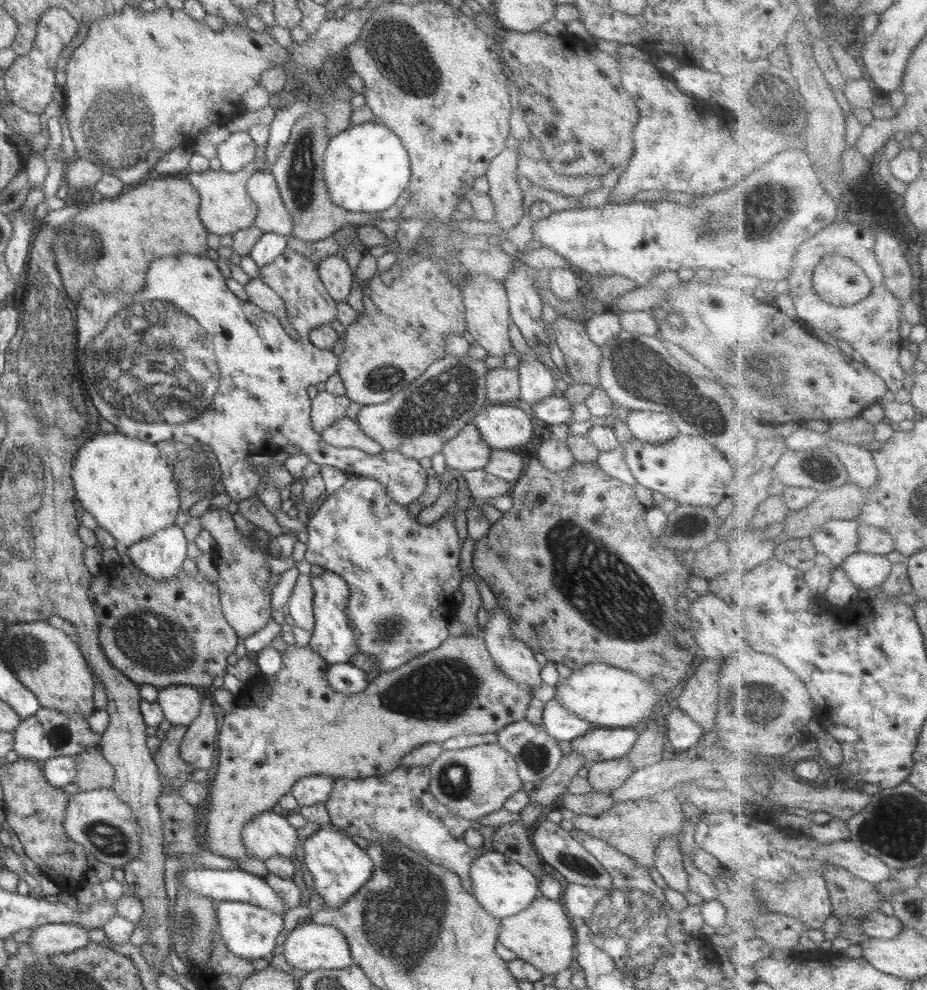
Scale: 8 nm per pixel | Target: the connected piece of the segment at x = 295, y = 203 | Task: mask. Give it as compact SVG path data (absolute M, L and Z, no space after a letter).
M314 103L308 106L308 111L302 119L292 127L290 140L284 145L279 158L270 166L271 176L275 179L285 209L291 216L293 227L291 236L304 242L317 242L333 236L338 229L352 223L359 225L373 224L376 213L355 212L342 208L330 200L328 189L324 182L323 155L330 137L326 133L325 117Z

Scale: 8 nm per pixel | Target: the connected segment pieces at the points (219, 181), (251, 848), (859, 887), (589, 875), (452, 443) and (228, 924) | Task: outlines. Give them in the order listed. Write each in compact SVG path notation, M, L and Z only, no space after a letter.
M248 168L236 173L228 173L221 170L216 172L216 170L210 169L207 172L202 172L202 174L192 172L186 176L186 180L192 184L192 187L200 195L199 219L209 233L220 237L233 236L240 232L240 229L254 225L258 207L246 192L246 184L250 176L252 176L252 172L254 170L248 170Z
M272 809L253 816L241 830L243 846L258 861L282 856L296 857L297 828L294 828L286 814L277 814Z
M835 864L828 866L824 874L828 881L829 893L834 903L835 909L833 914L843 924L841 936L852 943L862 945L871 939L871 936L865 933L864 921L870 918L873 912L882 910L882 904L885 901L880 888L878 888L878 884L859 878L856 874L844 868L844 866L836 866Z
M546 817L539 819L538 828L532 834L532 842L538 851L539 857L546 864L550 864L557 870L569 883L599 886L610 888L612 878L608 872L575 838L564 830L558 823L550 821Z
M471 422L445 442L441 453L445 456L447 466L464 472L483 469L488 464L491 448Z
M217 901L215 902L215 917L217 918L217 932L220 933L226 948L243 959L271 958L276 946L276 937L284 930L284 914L269 912L265 908L253 904Z

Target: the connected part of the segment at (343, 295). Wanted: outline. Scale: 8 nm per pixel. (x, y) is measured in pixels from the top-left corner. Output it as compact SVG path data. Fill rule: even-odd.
M332 255L318 263L318 272L328 294L336 301L347 301L352 288L352 270L346 258Z

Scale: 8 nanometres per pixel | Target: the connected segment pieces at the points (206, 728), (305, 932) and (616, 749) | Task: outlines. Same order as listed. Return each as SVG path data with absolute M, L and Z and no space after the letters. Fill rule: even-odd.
M203 692L200 714L198 714L198 718L187 727L186 734L183 736L182 744L180 745L182 760L189 762L195 769L208 770L208 768L214 764L214 754L216 754L214 744L216 744L217 734L218 720L216 720L216 714L214 714L212 709L212 700L205 697L205 692Z
M300 921L283 943L286 962L298 970L343 969L354 964L346 937L336 927Z
M594 726L592 730L570 741L571 749L580 753L585 761L589 763L596 761L607 761L626 757L632 745L637 742L639 729L610 728Z

